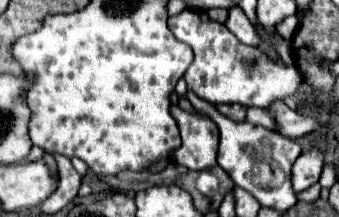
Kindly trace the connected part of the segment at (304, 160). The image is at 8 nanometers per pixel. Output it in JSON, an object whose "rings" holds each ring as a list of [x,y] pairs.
{"rings":[[[317,151],[301,153],[293,165],[293,189],[299,193],[319,181],[323,169],[323,157]]]}

